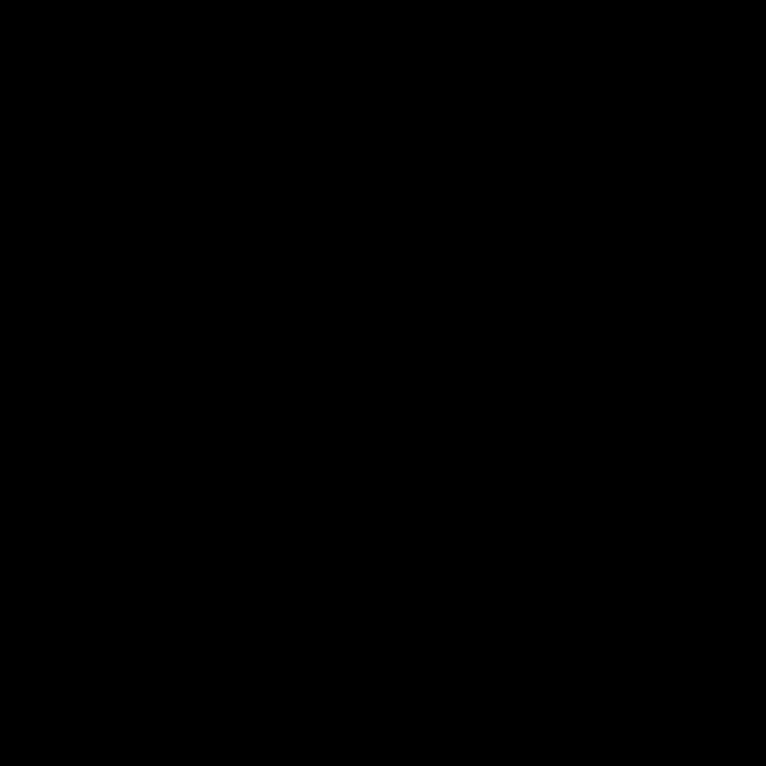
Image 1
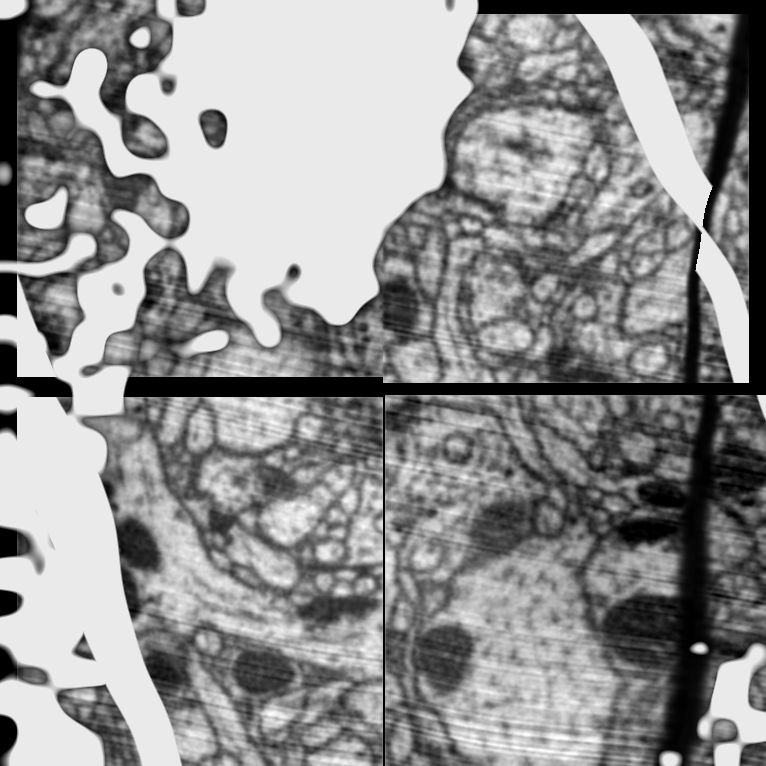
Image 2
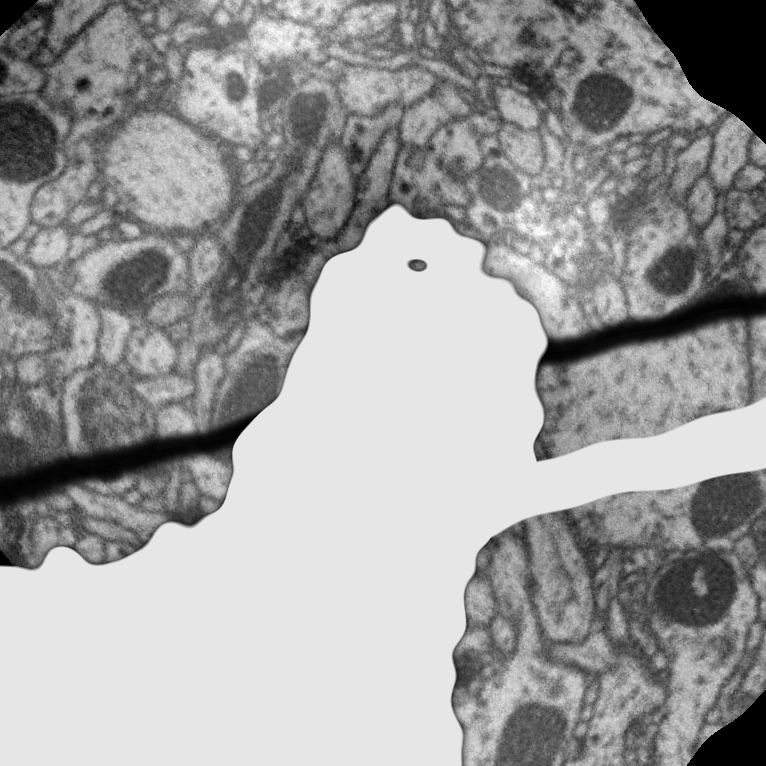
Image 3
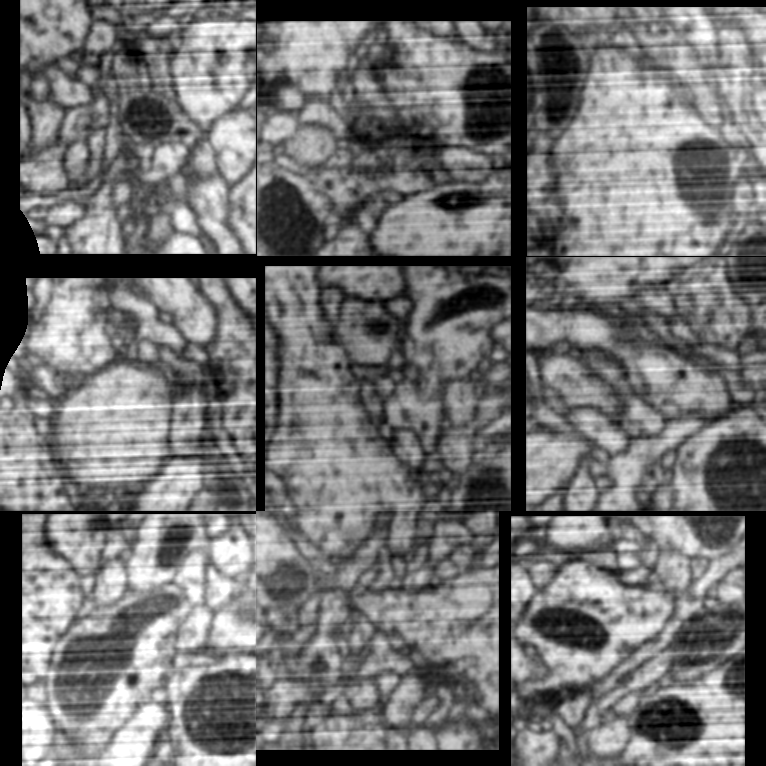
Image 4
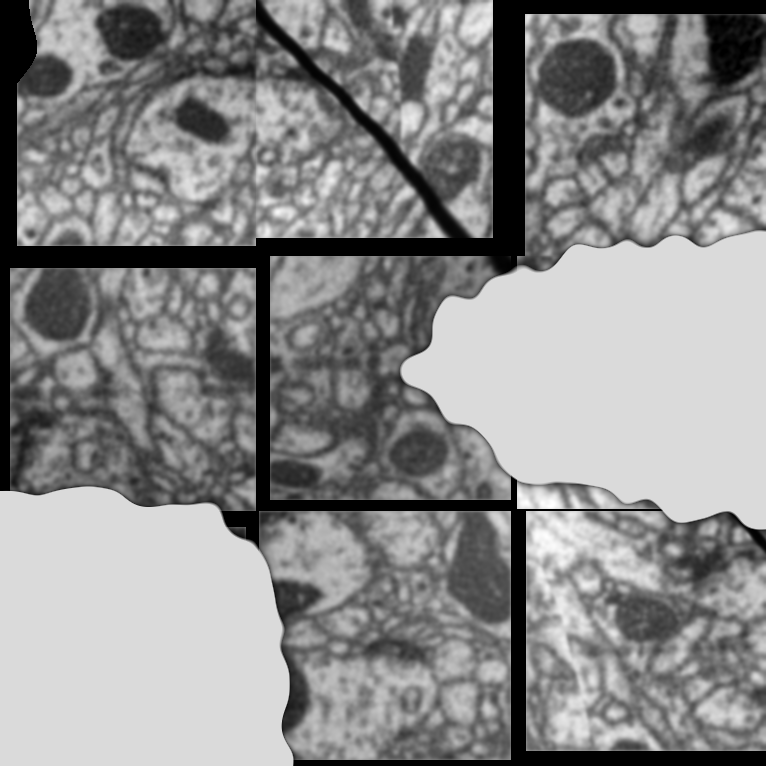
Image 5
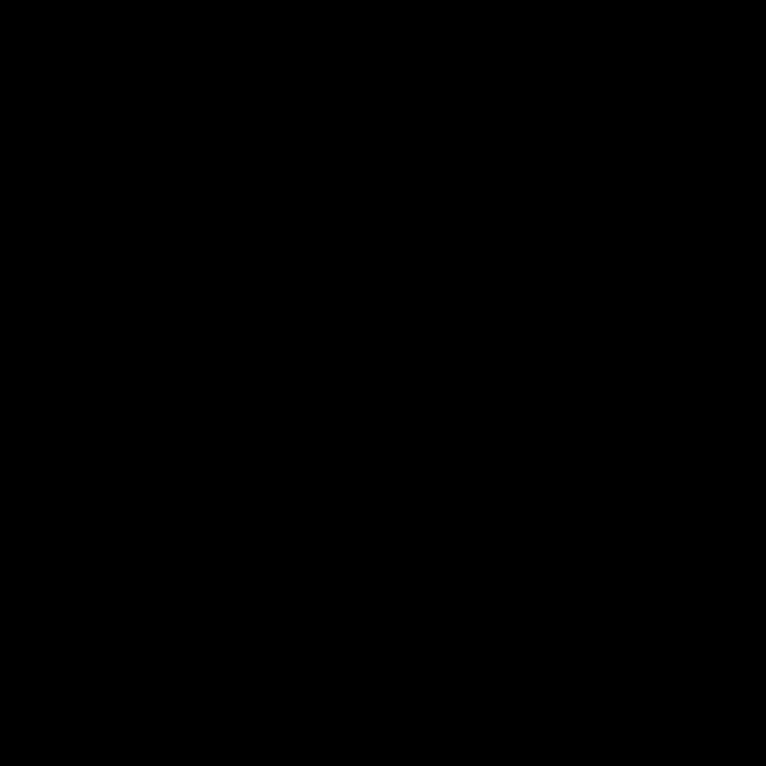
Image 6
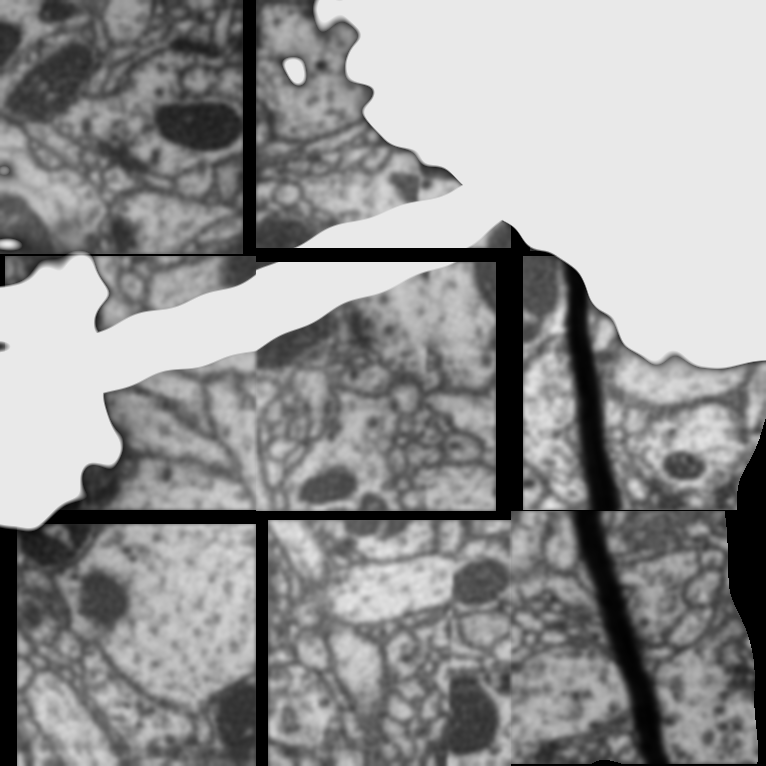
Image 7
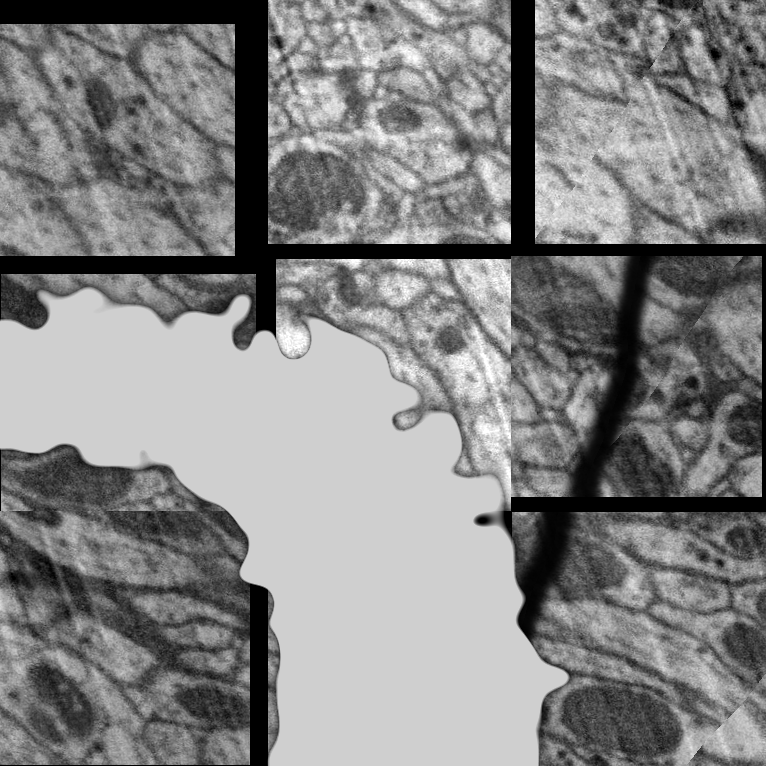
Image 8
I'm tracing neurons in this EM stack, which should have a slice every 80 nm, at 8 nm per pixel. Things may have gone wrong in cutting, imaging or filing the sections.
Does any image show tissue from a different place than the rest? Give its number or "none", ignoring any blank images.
8

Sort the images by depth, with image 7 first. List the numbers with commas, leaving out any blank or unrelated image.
7, 3, 4, 5, 2

